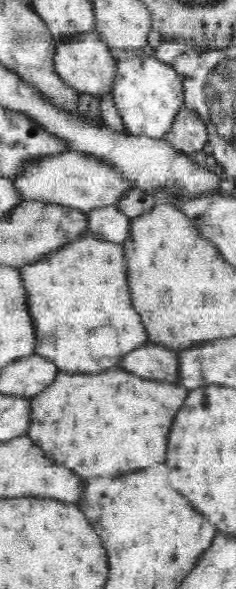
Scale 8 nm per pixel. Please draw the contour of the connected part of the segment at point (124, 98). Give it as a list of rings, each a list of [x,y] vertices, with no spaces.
[[[132,53],[128,54],[126,60],[119,62],[119,75],[115,88],[111,93],[117,105],[118,111],[131,131],[132,136],[149,137],[153,140],[162,140],[175,124],[176,116],[185,107],[185,89],[180,74],[167,63],[160,61],[156,56],[138,57]]]

